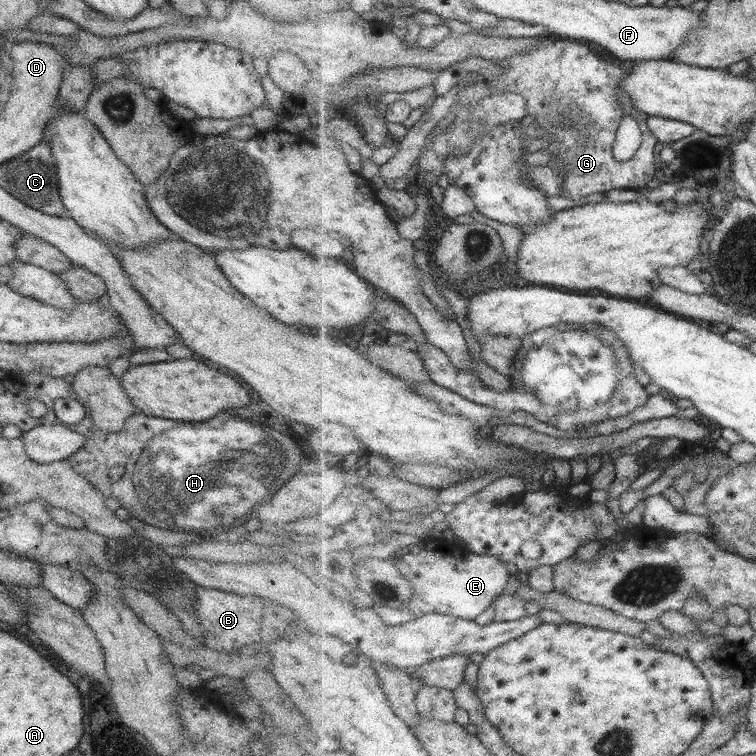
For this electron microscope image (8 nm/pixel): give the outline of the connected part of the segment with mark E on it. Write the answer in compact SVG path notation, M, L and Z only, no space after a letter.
M428 538L417 545L408 545L390 560L415 584L415 597L406 608L373 605L372 609L390 626L406 624L434 613L474 621L495 604L508 588L514 572L511 564L498 557L476 554L449 538Z

